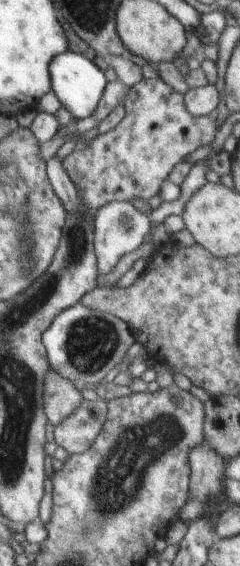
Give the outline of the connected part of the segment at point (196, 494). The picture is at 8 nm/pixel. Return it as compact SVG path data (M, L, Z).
M209 444L195 446L190 454L190 494L179 508L179 519L190 523L207 514L207 508L213 496L221 498L223 494L224 460L217 456Z

